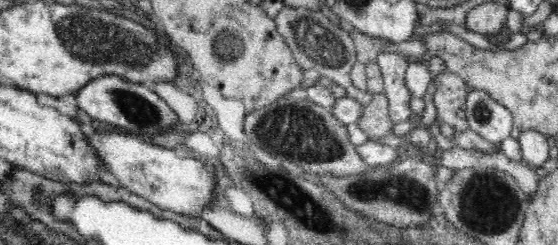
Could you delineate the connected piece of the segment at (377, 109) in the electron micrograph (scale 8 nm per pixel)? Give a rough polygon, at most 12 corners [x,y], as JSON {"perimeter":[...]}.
{"perimeter":[[377,93],[356,121],[369,138],[389,135],[394,122],[385,93]]}

